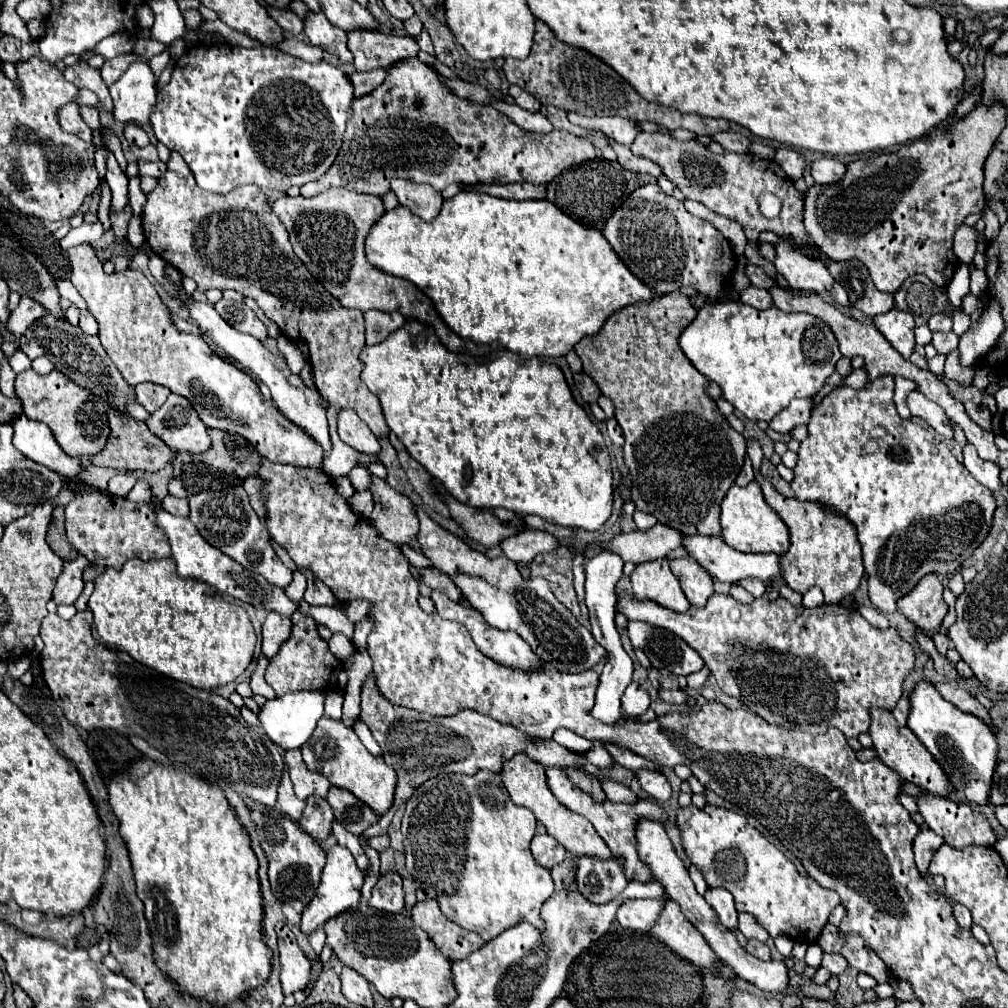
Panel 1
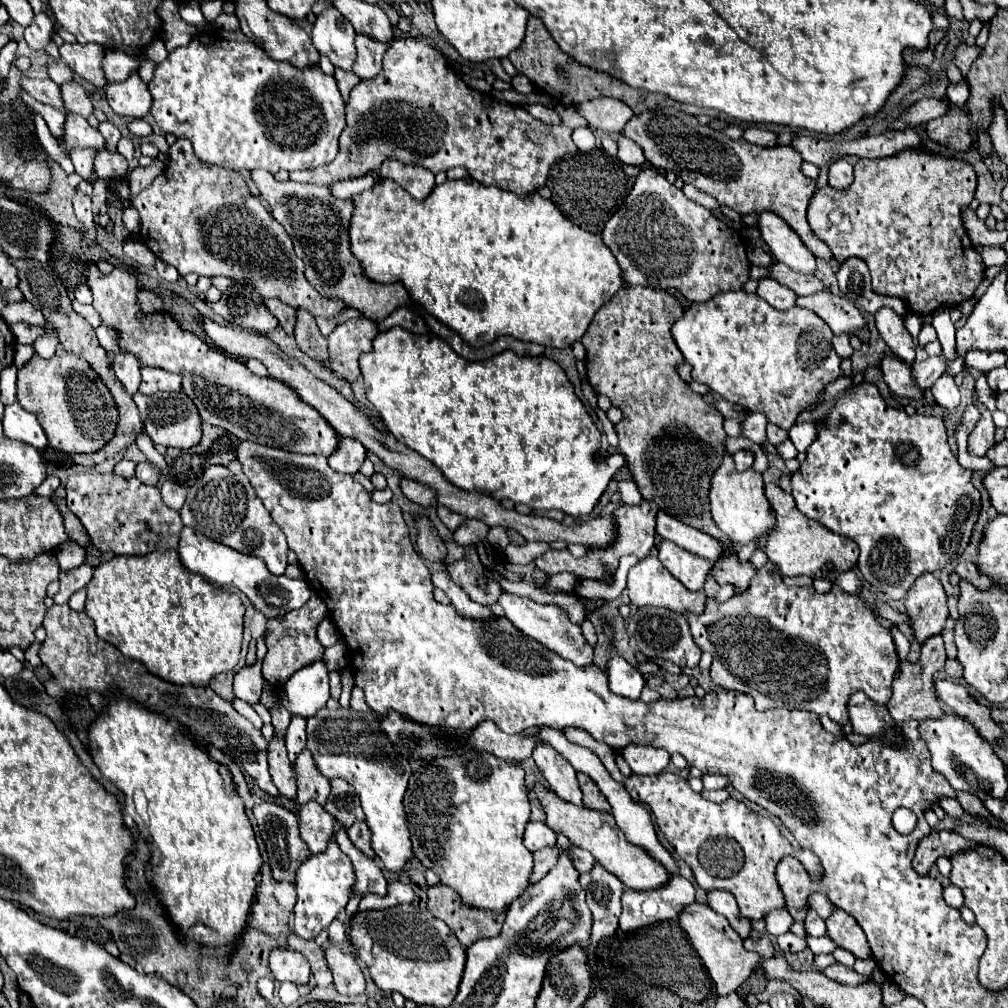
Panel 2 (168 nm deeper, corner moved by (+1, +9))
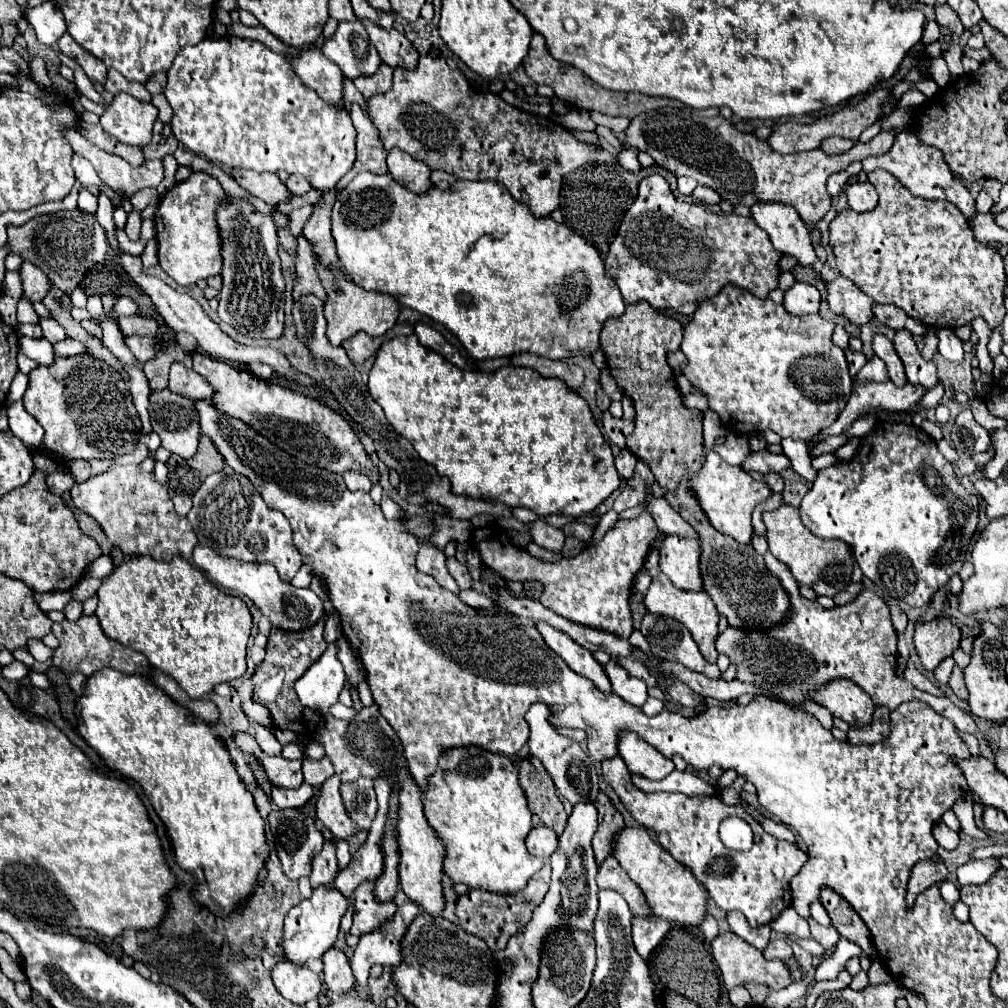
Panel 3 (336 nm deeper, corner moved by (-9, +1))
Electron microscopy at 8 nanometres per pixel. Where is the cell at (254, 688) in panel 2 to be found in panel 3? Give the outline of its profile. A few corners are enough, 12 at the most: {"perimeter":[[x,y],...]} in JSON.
{"perimeter":[[254,700],[242,704],[248,720],[272,726],[270,710]]}

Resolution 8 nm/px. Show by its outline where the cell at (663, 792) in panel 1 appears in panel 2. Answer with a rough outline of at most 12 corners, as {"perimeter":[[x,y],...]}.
{"perimeter":[[626,744],[622,758],[634,774],[660,774],[670,762],[666,750]]}

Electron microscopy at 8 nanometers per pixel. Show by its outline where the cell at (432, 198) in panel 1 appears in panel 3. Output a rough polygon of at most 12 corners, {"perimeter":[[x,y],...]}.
{"perimeter":[[398,148],[388,154],[388,172],[414,194],[432,188],[430,168]]}

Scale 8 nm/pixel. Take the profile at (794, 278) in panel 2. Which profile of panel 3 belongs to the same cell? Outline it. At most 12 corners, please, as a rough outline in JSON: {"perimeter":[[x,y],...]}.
{"perimeter":[[842,276],[826,282],[832,312],[864,324],[874,300]]}

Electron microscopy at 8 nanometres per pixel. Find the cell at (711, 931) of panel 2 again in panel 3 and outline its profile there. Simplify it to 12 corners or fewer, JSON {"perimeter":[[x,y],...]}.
{"perimeter":[[734,932],[712,940],[724,986],[780,990],[792,982],[782,960],[766,960]]}

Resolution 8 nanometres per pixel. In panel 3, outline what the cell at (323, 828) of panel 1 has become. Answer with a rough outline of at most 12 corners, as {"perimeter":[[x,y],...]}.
{"perimeter":[[326,840],[312,862],[312,888],[330,886],[336,868],[336,840]]}

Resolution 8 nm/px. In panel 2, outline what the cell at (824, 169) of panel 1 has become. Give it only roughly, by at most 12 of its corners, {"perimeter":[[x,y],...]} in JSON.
{"perimeter":[[844,158],[830,164],[832,188],[846,190],[854,182],[852,166]]}

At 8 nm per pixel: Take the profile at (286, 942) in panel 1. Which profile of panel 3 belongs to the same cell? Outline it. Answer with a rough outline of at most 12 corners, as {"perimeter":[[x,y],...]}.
{"perimeter":[[290,960],[272,968],[278,992],[294,1004],[320,994],[320,976]]}

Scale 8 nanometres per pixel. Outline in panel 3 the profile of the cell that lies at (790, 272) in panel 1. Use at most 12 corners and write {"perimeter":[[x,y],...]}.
{"perimeter":[[754,204],[780,254],[812,266],[808,228],[792,206]]}

